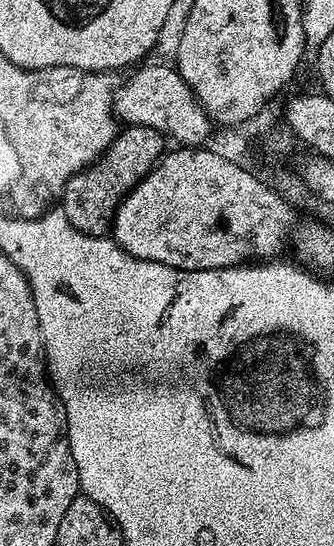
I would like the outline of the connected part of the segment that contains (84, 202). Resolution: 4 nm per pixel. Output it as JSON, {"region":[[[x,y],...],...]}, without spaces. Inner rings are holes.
{"region":[[[125,125],[117,133],[110,149],[95,164],[81,170],[63,186],[62,209],[66,220],[82,234],[89,234],[92,238],[105,237],[113,229],[116,209],[123,202],[124,195],[152,171],[165,150],[166,139],[154,128]]]}

